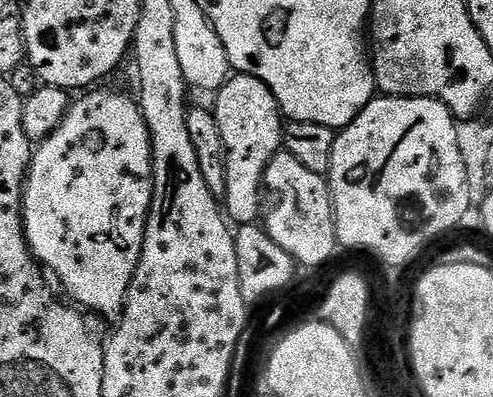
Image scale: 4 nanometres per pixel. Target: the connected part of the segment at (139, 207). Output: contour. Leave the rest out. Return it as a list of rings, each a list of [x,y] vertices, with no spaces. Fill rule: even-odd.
[[[91,89],[86,93],[80,94],[78,96],[80,99],[76,103],[74,100],[68,106],[63,119],[53,129],[51,135],[48,135],[32,150],[31,163],[27,166],[27,178],[23,181],[21,206],[23,208],[23,236],[27,239],[27,247],[31,250],[31,256],[35,259],[35,262],[50,272],[50,274],[51,271],[55,274],[56,281],[63,286],[64,292],[62,291],[62,294],[74,306],[84,312],[104,317],[103,315],[118,316],[122,312],[131,278],[139,264],[139,257],[143,247],[143,233],[147,223],[147,210],[151,205],[151,138],[143,120],[143,114],[139,111],[138,102],[132,96],[130,99],[123,91],[99,90]]]

